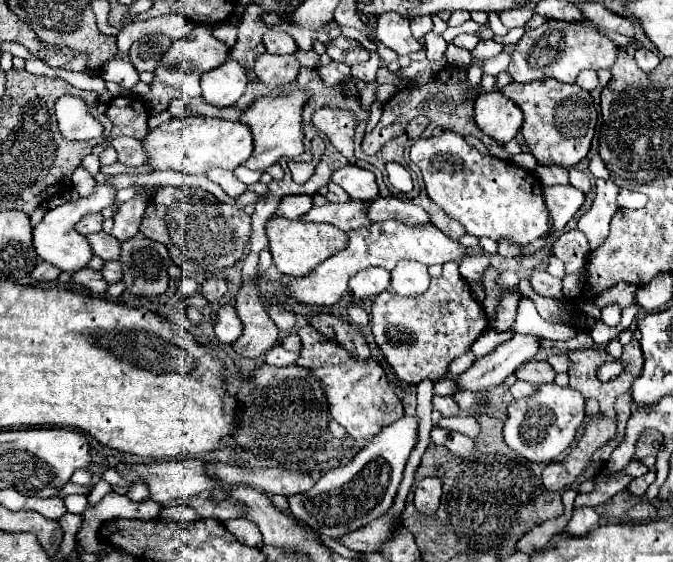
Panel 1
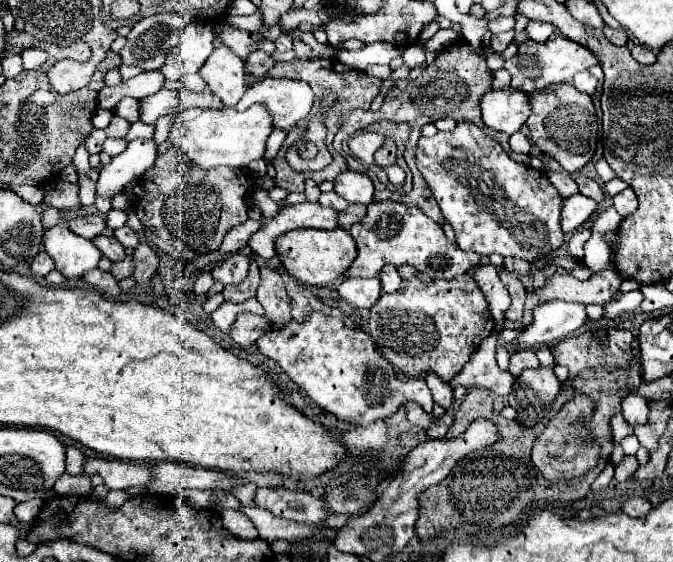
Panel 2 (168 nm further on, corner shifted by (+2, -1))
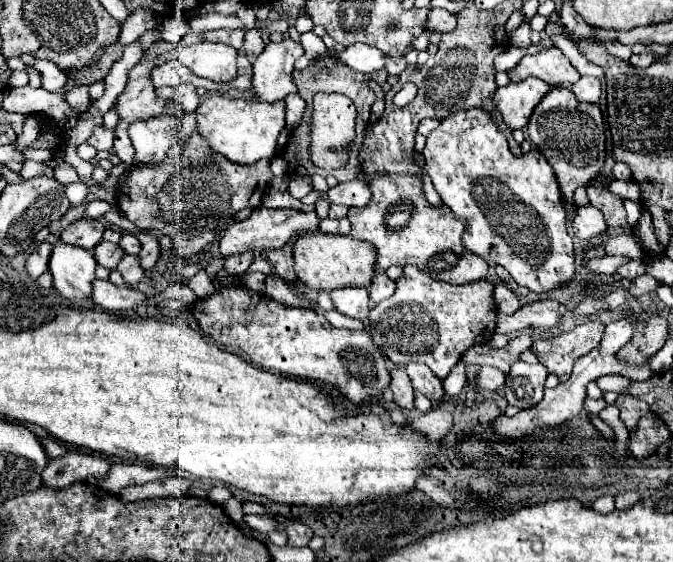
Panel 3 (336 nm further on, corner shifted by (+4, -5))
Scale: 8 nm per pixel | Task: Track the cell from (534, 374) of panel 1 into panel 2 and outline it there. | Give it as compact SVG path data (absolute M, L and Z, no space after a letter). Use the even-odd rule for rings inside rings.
M522 348L522 350L514 350L512 356L510 356L510 364L508 364L508 370L512 376L518 376L520 370L526 370L526 368L536 368L540 366L536 354L528 348Z

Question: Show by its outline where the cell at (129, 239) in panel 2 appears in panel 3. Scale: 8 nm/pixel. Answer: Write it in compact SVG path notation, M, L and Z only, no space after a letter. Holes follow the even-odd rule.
M124 234L124 236L120 238L120 246L122 246L122 250L124 250L126 254L138 254L138 252L140 252L140 242L138 242L138 238L136 238L136 236L130 236L130 234Z

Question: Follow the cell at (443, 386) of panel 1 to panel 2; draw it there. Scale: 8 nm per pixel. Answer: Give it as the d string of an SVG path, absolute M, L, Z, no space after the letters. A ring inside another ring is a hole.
M492 332L472 354L470 362L464 364L464 370L452 380L452 388L466 386L466 388L486 388L494 394L506 396L512 390L512 374L504 372L496 364L496 346L498 334Z

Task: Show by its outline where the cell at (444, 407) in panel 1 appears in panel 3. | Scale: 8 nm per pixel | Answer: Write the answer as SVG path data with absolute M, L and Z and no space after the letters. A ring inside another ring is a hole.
M408 364L406 366L406 372L412 380L412 386L414 390L422 392L424 396L428 396L432 402L440 402L444 398L444 390L442 390L442 382L434 376L432 370L428 370L426 366L422 364Z

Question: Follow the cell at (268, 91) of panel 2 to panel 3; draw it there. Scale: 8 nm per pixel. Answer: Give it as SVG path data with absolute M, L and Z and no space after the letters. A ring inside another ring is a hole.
M290 38L266 44L264 52L254 60L254 98L248 102L282 102L286 96L296 94L292 68L302 54L304 48Z

